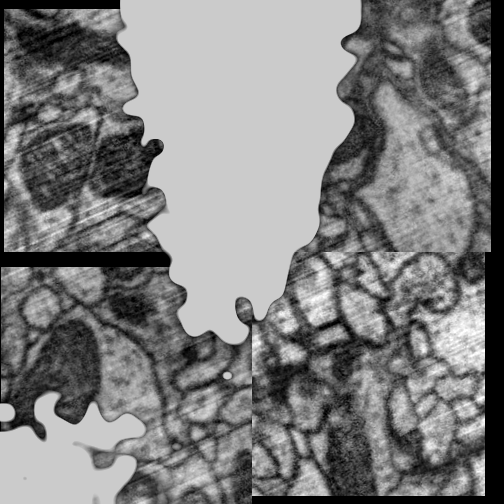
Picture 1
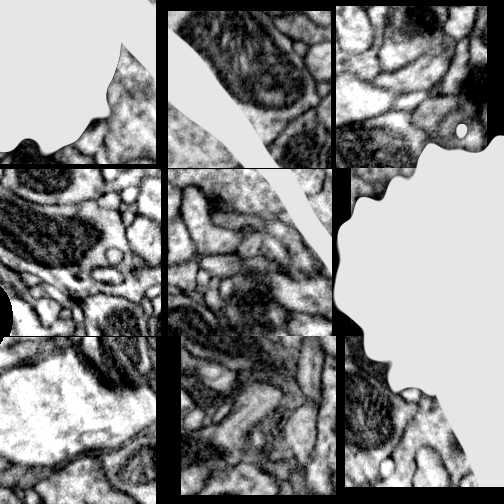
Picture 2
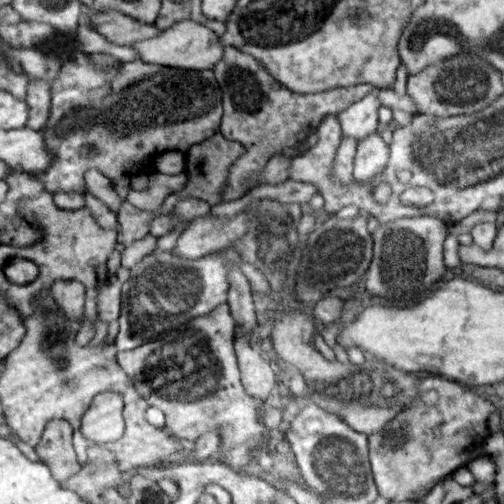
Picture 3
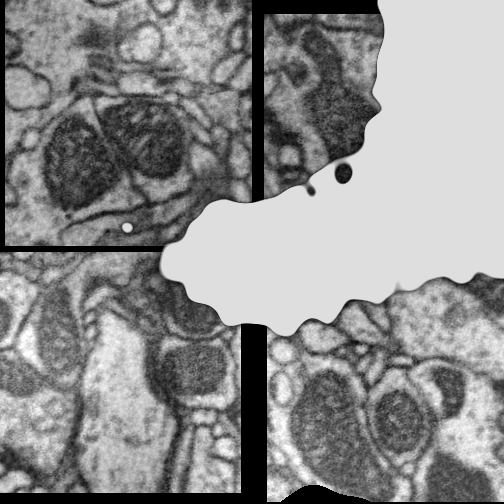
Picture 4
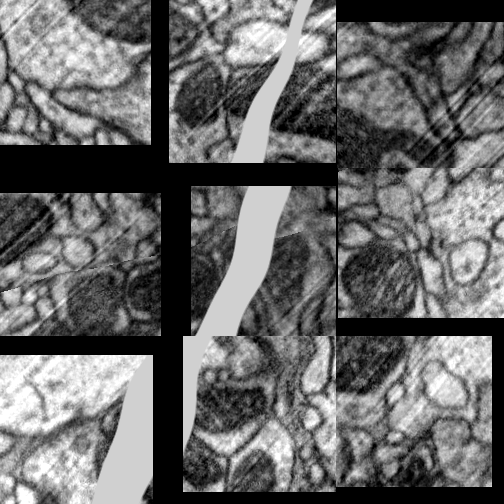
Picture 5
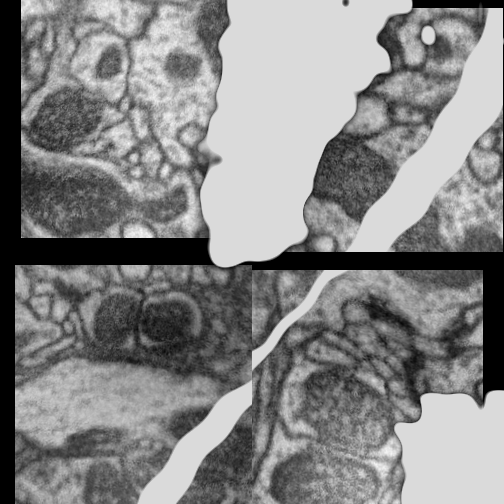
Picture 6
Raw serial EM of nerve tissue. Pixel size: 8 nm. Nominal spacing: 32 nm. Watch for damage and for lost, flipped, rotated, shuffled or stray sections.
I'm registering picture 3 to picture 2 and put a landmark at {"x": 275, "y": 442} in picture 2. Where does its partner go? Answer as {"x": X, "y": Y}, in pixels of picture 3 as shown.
{"x": 283, "y": 386}

